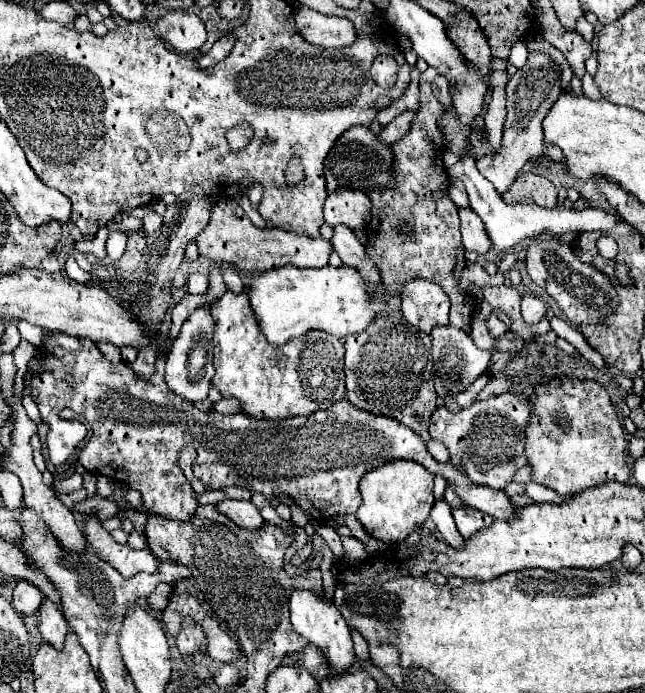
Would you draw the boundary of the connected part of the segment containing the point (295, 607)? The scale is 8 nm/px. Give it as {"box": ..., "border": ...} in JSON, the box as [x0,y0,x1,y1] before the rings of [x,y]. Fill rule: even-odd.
{"box":[289,590,355,676],"border":[[[297,590],[297,592],[293,592],[293,596],[289,600],[289,608],[291,608],[291,624],[293,624],[295,632],[299,632],[305,640],[313,642],[325,654],[333,676],[339,676],[349,666],[353,666],[355,650],[353,650],[351,630],[347,628],[343,616],[339,616],[333,602],[325,602],[323,596],[311,594],[307,590]]]}

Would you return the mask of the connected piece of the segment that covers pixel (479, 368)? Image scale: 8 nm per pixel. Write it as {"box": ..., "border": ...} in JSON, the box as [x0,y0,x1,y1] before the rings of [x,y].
{"box":[431,326,491,396],"border":[[[435,326],[431,330],[433,338],[433,380],[435,380],[435,392],[437,396],[455,396],[459,392],[465,392],[485,370],[491,358],[491,352],[479,350],[471,336],[461,328],[451,326]]]}

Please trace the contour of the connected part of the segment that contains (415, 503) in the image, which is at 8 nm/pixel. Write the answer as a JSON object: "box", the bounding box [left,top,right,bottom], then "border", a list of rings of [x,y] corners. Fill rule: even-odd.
{"box":[357,460,433,542],"border":[[[411,460],[387,462],[361,478],[359,484],[363,502],[357,510],[357,518],[363,522],[365,530],[381,542],[405,542],[417,524],[429,518],[433,508],[433,476],[421,464]]]}

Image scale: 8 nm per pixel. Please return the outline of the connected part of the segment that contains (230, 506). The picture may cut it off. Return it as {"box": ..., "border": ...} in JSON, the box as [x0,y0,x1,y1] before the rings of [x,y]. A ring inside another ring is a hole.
{"box":[215,500,263,530],"border":[[[223,500],[223,502],[217,502],[215,508],[217,508],[217,512],[227,516],[241,528],[255,530],[255,528],[259,528],[259,524],[263,524],[263,518],[261,518],[257,506],[253,506],[247,500]]]}

